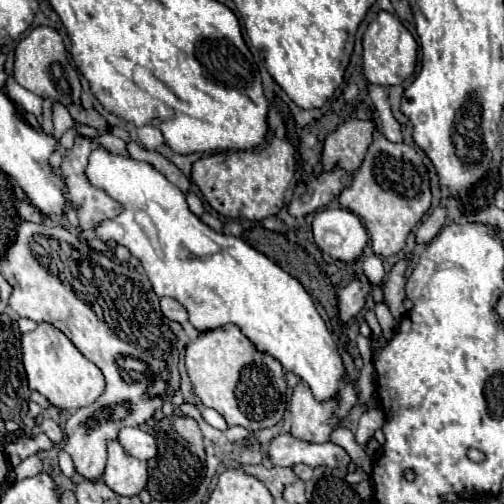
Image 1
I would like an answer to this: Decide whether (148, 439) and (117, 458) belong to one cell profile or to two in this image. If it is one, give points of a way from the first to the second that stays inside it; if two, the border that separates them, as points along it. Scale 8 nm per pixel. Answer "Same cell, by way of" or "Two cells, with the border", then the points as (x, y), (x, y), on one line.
Two cells, with the border (117, 440), (122, 445), (122, 448), (124, 448), (124, 450), (128, 454), (130, 454), (130, 456), (138, 458), (138, 460), (147, 461)

